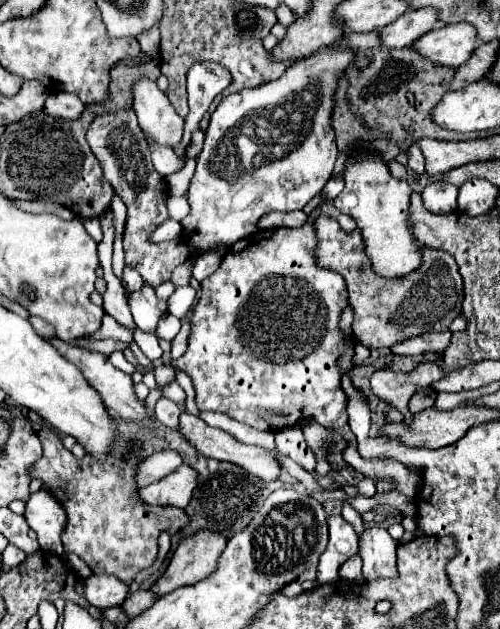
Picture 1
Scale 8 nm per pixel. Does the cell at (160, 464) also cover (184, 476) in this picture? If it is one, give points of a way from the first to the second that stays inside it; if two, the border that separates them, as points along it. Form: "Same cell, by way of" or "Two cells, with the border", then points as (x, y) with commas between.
Two cells, with the border (140, 489), (153, 482), (162, 480), (165, 476), (175, 472), (184, 463)

